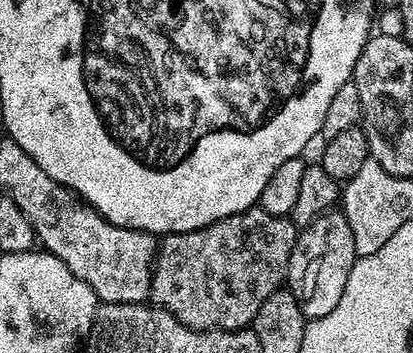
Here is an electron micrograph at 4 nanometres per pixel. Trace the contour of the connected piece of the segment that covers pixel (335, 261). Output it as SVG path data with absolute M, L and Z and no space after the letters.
M340 211L321 213L299 232L286 268L286 281L307 319L328 315L328 311L340 303L344 283L348 283L348 271L352 271L357 257L356 243L352 243L352 227L348 227L348 219Z

